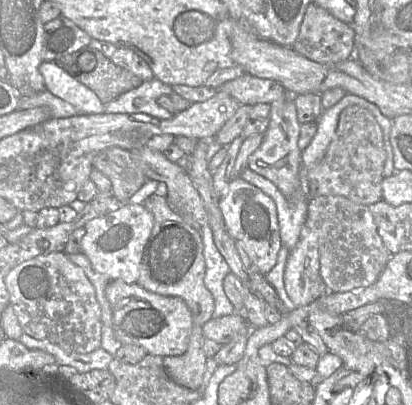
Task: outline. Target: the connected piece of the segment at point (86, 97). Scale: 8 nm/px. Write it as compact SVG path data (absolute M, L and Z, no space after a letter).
M43 61L39 66L46 88L53 95L72 104L83 114L105 113L99 97L88 87L69 75L54 61Z

